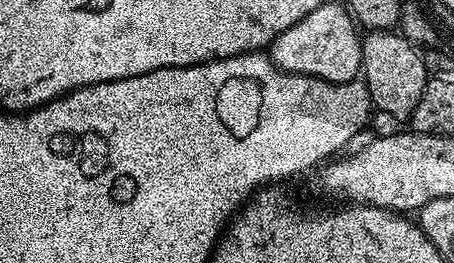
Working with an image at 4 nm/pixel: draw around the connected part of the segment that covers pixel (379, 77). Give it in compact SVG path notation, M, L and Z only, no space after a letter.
M370 30L361 39L360 76L370 95L371 105L377 111L379 108L386 116L410 117L416 110L416 102L420 102L420 94L424 94L424 86L428 79L420 54L416 54L410 43L394 30Z

